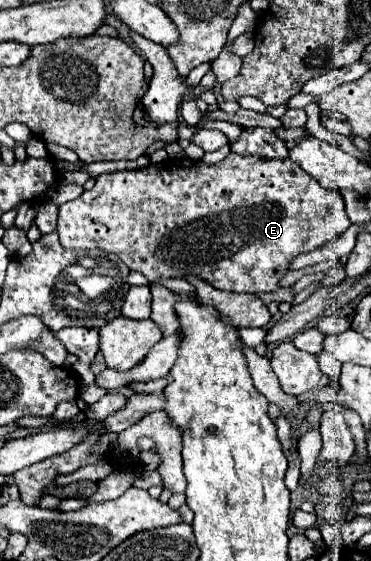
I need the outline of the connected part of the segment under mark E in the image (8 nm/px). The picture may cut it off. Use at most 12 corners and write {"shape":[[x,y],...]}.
{"shape":[[291,158],[101,174],[67,250],[277,290],[351,224]]}

